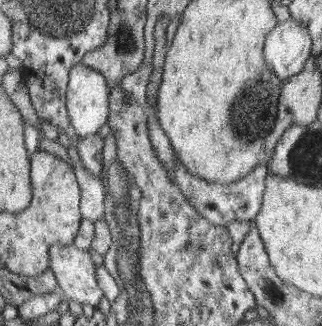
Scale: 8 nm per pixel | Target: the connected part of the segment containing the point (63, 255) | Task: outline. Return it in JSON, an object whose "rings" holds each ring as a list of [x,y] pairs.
{"rings":[[[73,243],[53,244],[50,247],[50,269],[54,272],[58,288],[65,298],[95,309],[105,296],[97,281],[97,268],[89,250],[79,249]]]}

